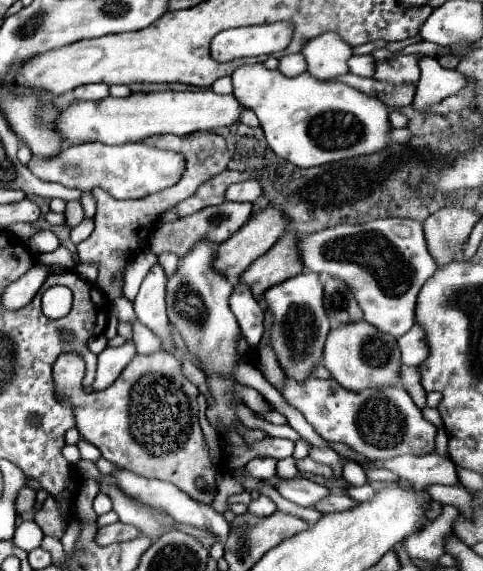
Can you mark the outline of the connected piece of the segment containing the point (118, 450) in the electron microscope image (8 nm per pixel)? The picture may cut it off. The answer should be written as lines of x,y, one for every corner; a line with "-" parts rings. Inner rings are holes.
159,351
147,357
135,355
111,387
95,391
93,395
85,393
79,385
83,375
83,359
75,359
75,353
65,353
57,359
57,391
59,395
69,397
77,419
77,429
83,439
97,445
103,457
117,467
123,467
137,475
147,475
149,479
169,481
199,503
209,505
215,499
217,471
199,427
199,389
183,375
181,361
175,355
167,351
-
197,477
203,477
207,481
207,493
197,489

